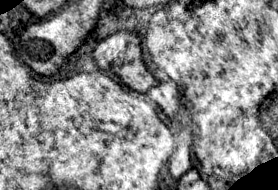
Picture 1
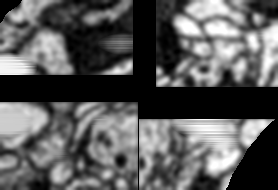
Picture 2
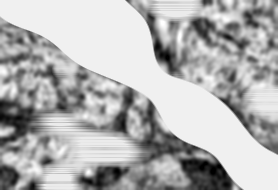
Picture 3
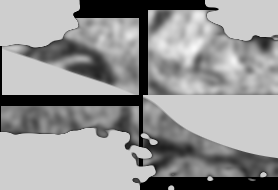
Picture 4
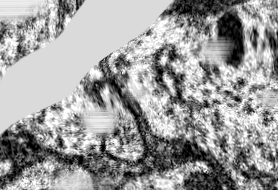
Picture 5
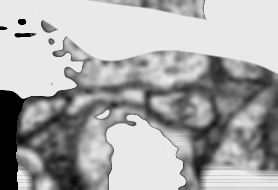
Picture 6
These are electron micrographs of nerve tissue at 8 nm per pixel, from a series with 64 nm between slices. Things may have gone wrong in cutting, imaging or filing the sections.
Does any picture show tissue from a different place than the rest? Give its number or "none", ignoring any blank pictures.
2

